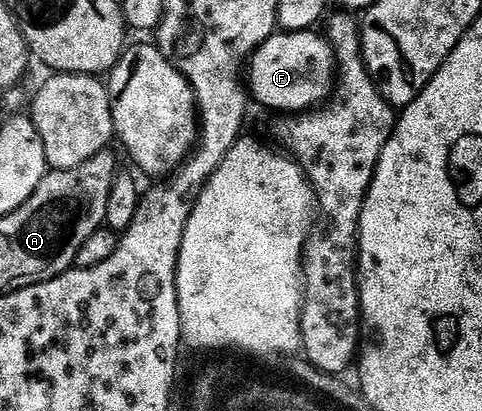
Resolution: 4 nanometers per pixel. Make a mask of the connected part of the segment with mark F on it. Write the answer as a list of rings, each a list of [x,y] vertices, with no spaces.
[[[280,31],[271,35],[253,53],[246,67],[246,86],[251,98],[276,113],[311,111],[316,103],[316,67],[333,68],[336,54],[323,34],[310,31]]]

